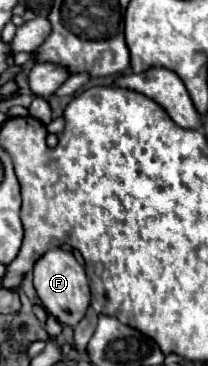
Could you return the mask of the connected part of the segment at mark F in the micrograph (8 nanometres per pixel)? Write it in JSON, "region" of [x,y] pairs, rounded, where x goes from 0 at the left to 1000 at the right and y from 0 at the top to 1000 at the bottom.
{"region":[[[236,680],[168,719],[159,779],[168,779],[168,795],[178,795],[207,839],[226,844],[226,855],[245,855],[284,883],[361,893],[399,872],[399,861],[428,839],[428,773],[409,757],[409,735],[370,719],[351,691],[322,691],[303,680]]]}

